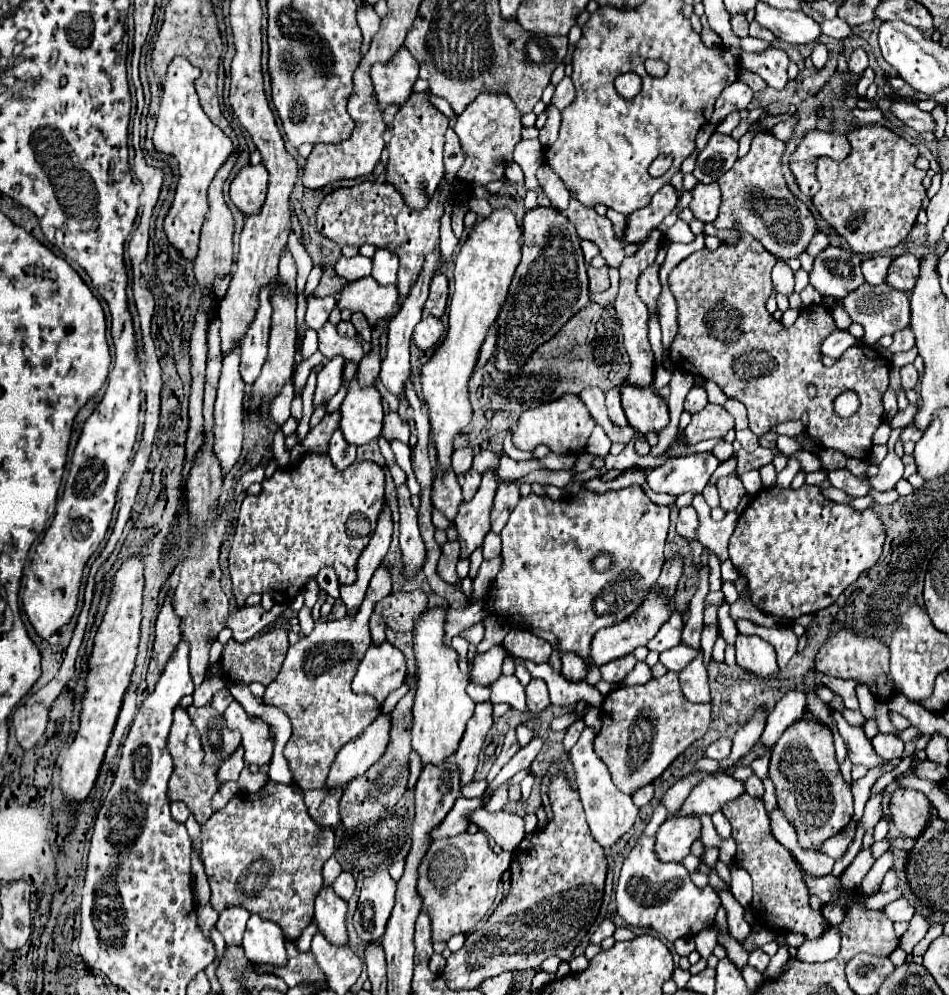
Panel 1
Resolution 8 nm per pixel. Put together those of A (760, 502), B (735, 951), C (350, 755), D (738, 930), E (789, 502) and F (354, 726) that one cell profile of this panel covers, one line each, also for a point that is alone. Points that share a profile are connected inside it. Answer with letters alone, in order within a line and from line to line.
A E
B
C
D
F

